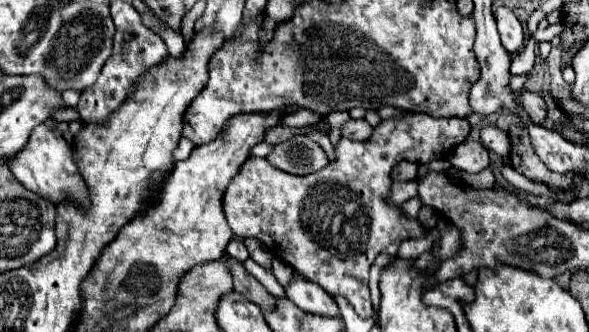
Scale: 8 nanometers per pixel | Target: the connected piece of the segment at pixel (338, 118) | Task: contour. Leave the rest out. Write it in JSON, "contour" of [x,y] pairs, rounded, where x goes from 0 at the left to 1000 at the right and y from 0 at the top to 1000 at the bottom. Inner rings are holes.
{"contour":[[[562,340],[562,352],[559,352],[555,364],[559,364],[559,383],[562,383],[559,413],[562,413],[565,431],[576,425],[576,413],[579,413],[579,383],[582,383],[593,358],[596,358],[593,340]]]}

